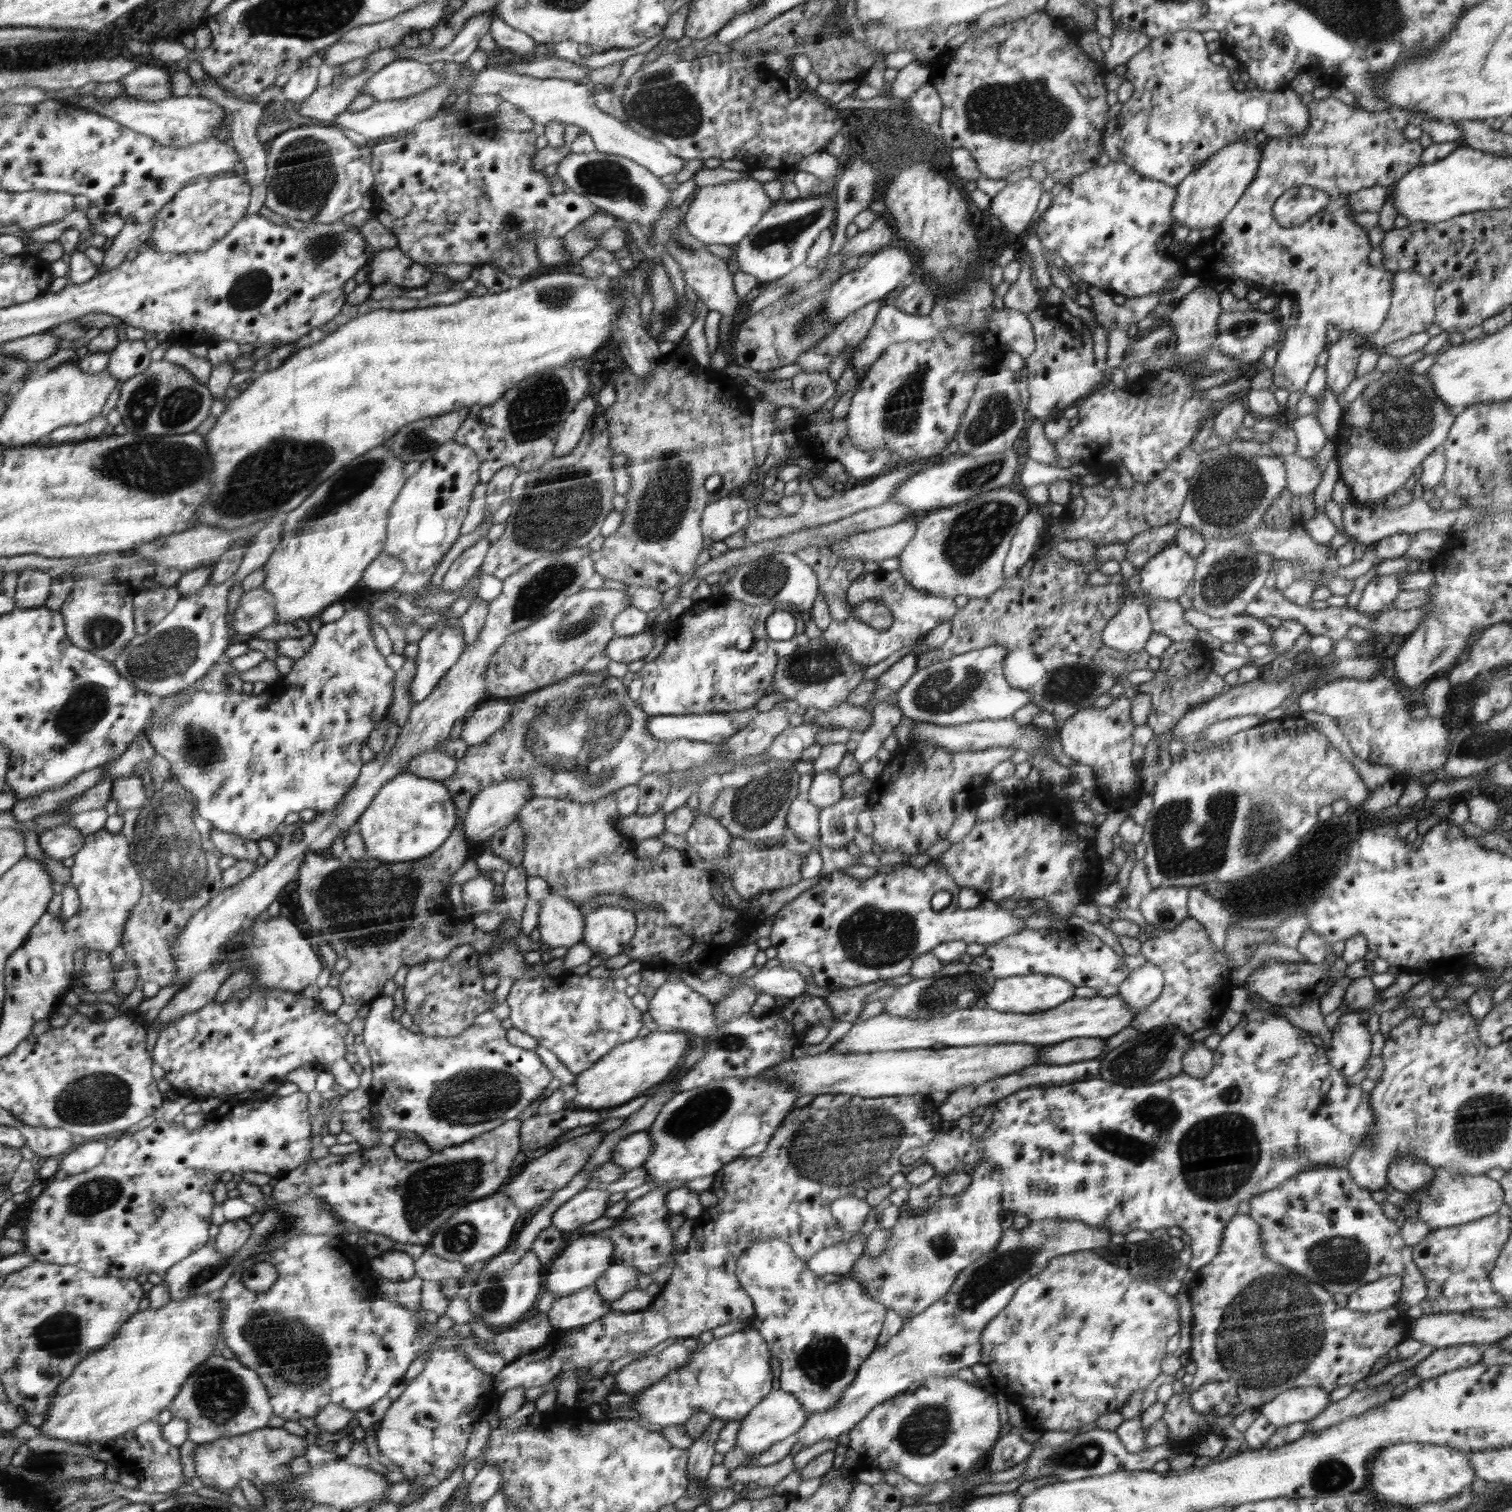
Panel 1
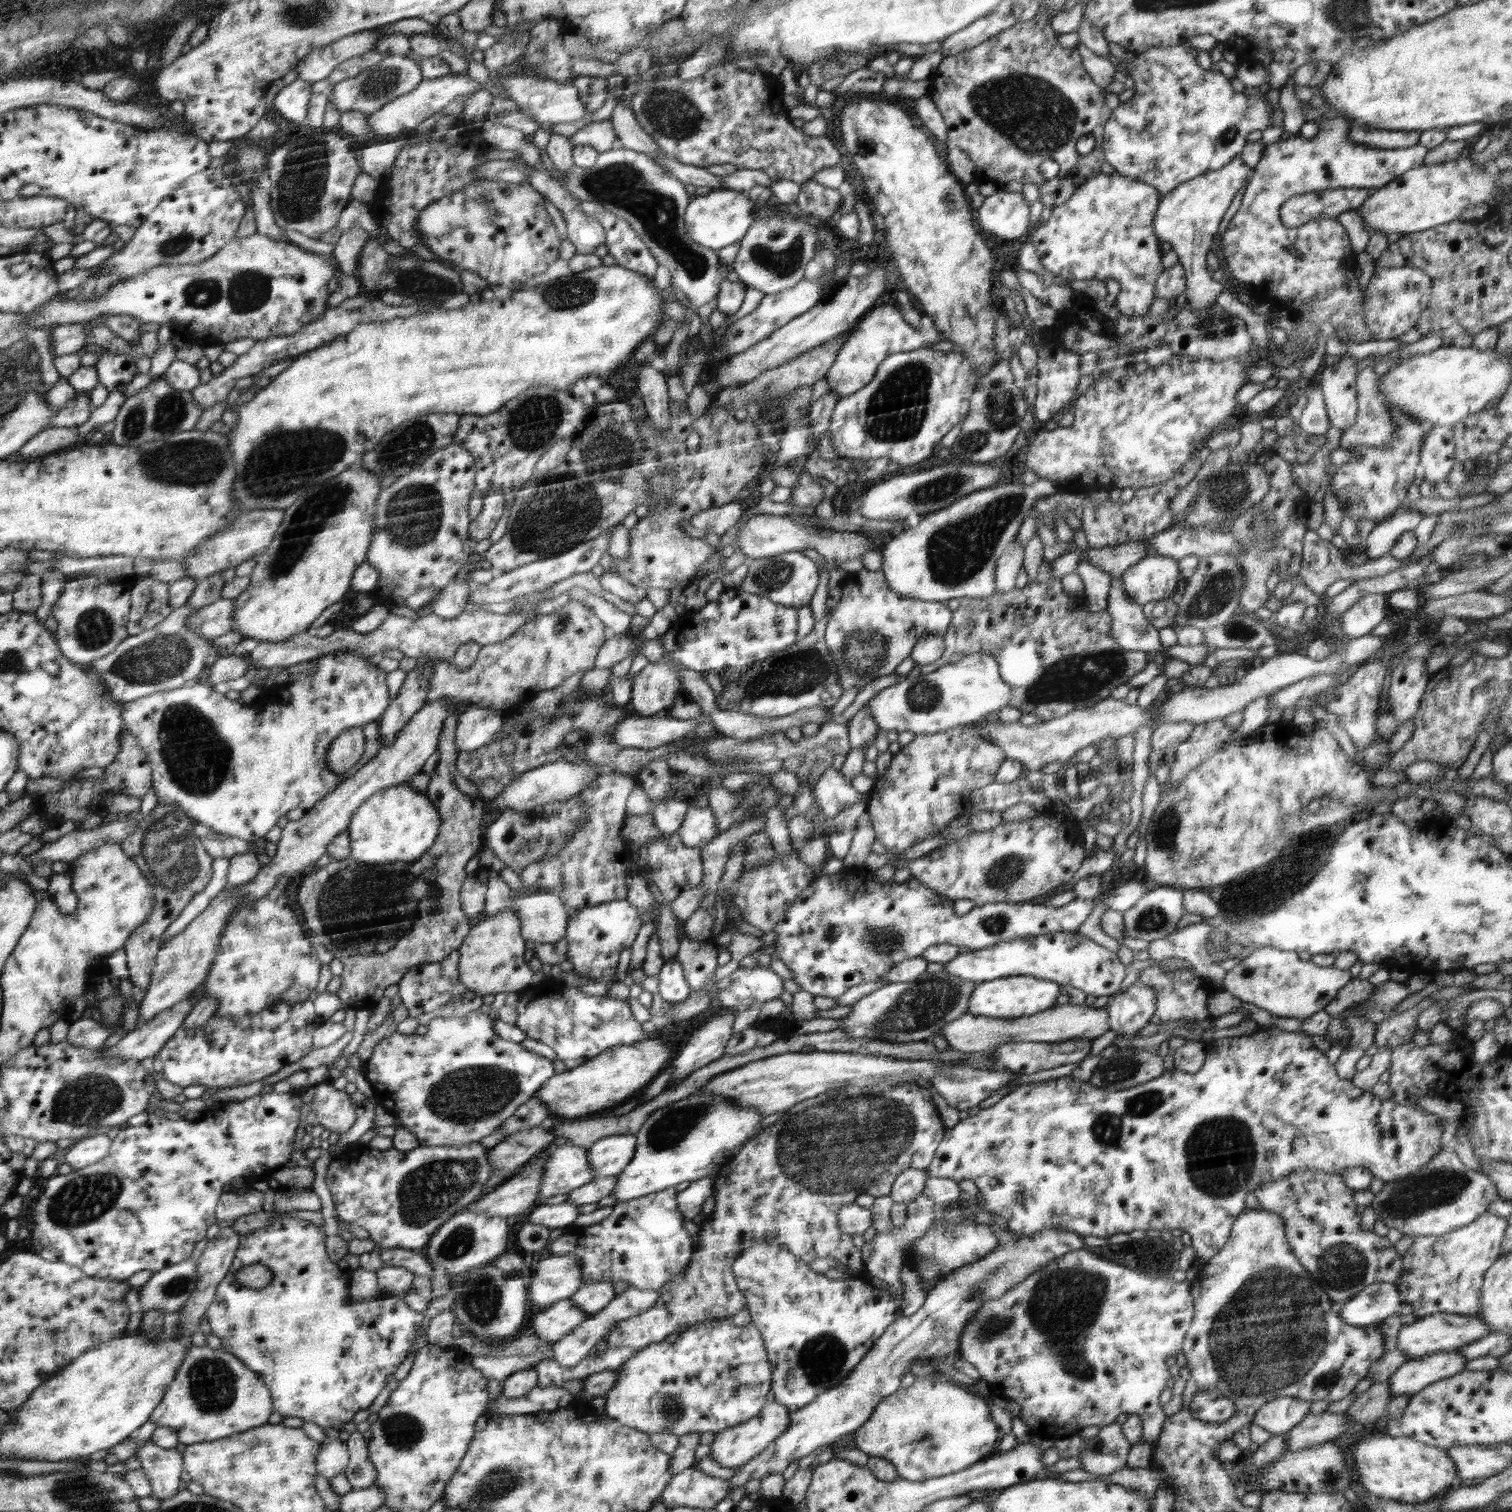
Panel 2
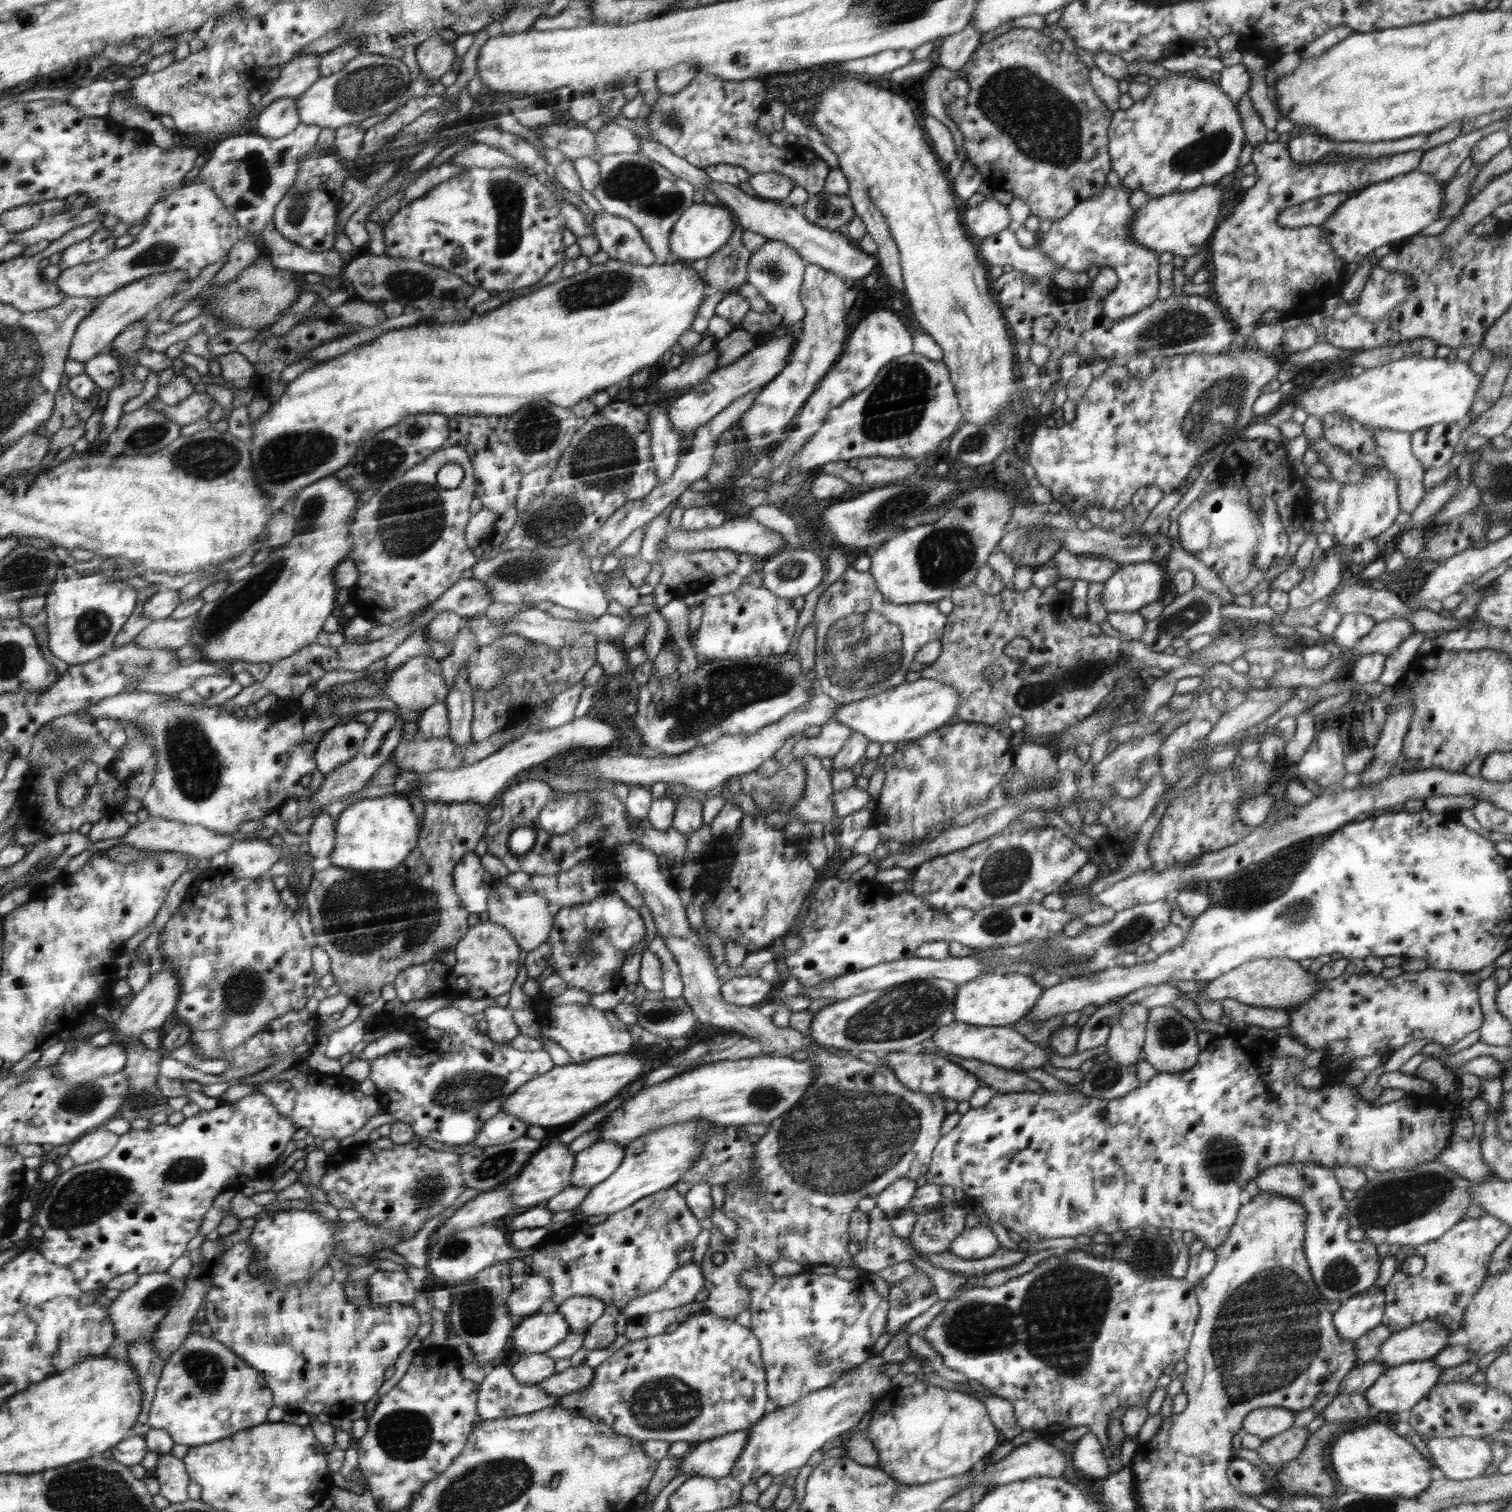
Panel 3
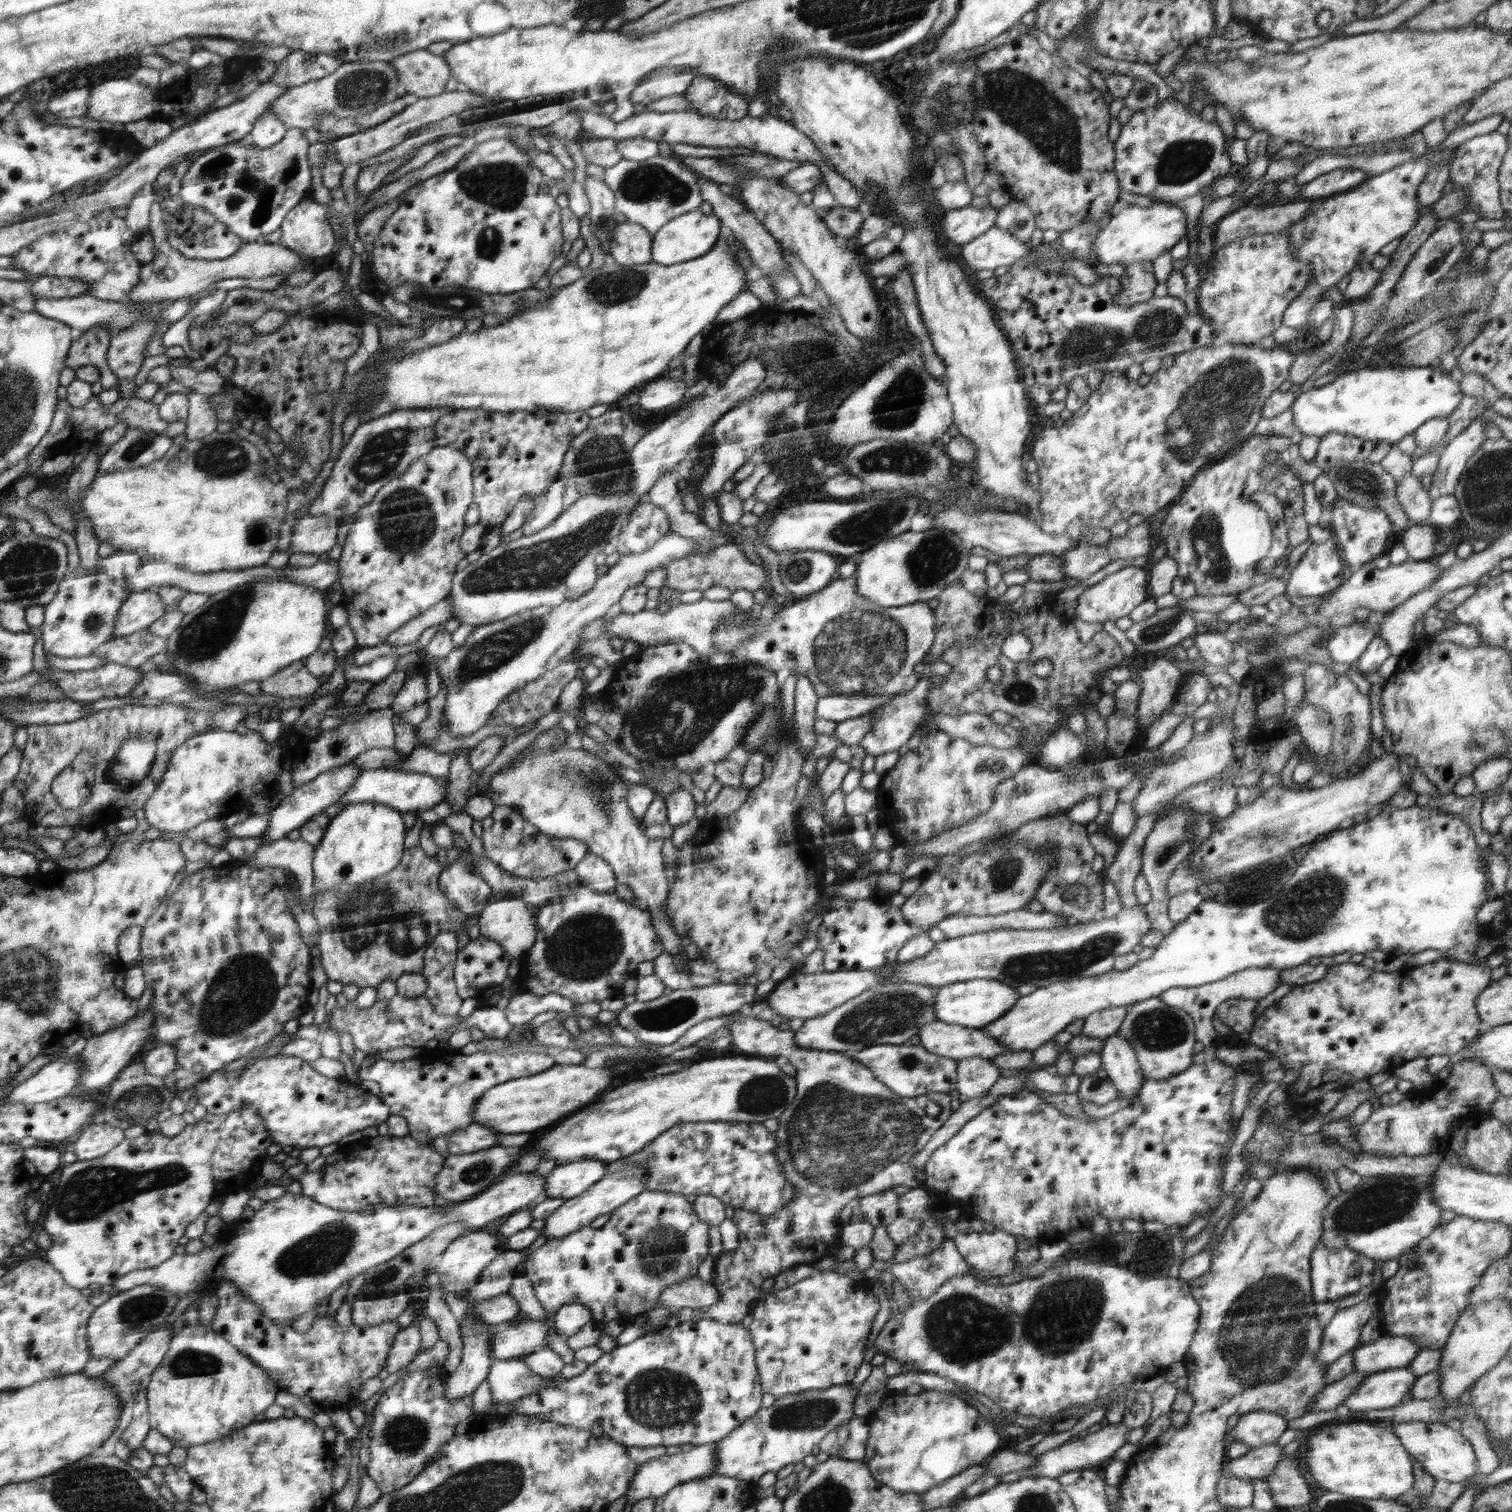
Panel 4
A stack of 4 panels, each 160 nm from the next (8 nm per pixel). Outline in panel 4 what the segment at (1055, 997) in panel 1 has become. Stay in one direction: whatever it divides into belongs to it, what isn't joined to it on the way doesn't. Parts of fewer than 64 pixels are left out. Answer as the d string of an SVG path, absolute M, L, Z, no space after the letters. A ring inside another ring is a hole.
M987 978L974 979L939 987L933 998L933 1009L938 1021L978 1029L1004 1016L1020 997L1009 984Z

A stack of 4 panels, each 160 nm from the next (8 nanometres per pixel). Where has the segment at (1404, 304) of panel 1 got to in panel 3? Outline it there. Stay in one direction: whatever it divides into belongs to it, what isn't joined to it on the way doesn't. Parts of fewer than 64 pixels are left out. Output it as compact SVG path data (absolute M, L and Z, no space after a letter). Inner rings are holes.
M1376 265L1370 271L1362 292L1356 305L1356 314L1363 319L1376 320L1384 318L1390 311L1393 311L1399 304L1402 304L1406 297L1413 292L1414 281L1405 274L1390 272Z

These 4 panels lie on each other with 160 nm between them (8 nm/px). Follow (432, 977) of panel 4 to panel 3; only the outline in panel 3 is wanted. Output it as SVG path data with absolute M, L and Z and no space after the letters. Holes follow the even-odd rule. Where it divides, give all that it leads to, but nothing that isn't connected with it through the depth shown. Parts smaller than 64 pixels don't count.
M454 1005L445 1006L426 1018L428 1025L441 1030L443 1036L434 1044L436 1052L406 1052L406 1046L388 1052L370 1061L371 1071L367 1076L376 1084L375 1096L383 1112L395 1120L408 1123L414 1133L414 1141L430 1138L445 1145L461 1145L473 1142L486 1120L496 1116L505 1101L518 1087L552 1071L554 1064L544 1049L536 1051L514 1050L492 1041L478 1031L478 1021Z

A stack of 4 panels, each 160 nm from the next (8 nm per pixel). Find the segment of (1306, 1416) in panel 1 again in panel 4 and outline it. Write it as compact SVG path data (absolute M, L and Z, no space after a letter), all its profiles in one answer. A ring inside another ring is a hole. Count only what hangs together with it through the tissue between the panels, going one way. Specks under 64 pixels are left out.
M1255 1411L1240 1415L1234 1428L1228 1430L1224 1446L1246 1443L1251 1449L1276 1443L1287 1429L1287 1422L1274 1412Z

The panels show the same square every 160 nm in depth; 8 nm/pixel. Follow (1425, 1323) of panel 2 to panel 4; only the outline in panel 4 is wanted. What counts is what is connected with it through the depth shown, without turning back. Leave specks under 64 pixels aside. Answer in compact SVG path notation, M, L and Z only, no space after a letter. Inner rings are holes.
M1382 1336L1353 1349L1354 1371L1376 1373L1387 1369L1407 1367L1421 1348L1405 1336Z

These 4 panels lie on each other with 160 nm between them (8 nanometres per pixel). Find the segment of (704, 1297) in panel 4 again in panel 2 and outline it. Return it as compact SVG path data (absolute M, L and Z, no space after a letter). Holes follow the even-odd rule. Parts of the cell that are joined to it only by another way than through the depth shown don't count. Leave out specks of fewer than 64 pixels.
M629 1286L625 1291L616 1295L600 1312L591 1317L588 1316L570 1334L553 1343L551 1346L553 1357L551 1359L564 1366L564 1368L568 1368L568 1370L574 1368L586 1355L595 1350L594 1346L609 1333L617 1322L646 1312L650 1307L655 1306L660 1295L661 1288L658 1290L640 1290Z

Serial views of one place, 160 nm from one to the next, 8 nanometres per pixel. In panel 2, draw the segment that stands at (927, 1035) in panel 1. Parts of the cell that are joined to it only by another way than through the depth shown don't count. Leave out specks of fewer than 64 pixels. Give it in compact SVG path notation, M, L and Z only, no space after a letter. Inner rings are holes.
M1056 1005L1030 1016L1022 1016L1012 1020L1003 1018L992 1018L991 1016L976 1016L969 1012L964 1013L960 1018L948 1023L936 1035L942 1035L948 1042L948 1046L954 1047L962 1052L980 1052L995 1049L995 1046L1006 1042L1048 1042L1060 1043L1076 1039L1094 1040L1108 1030L1108 1011L1106 1007L1089 1007L1083 1005Z

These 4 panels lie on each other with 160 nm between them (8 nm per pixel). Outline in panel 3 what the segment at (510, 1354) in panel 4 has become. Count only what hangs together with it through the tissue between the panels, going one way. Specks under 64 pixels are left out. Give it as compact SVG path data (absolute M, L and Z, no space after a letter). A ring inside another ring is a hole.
M536 1312L522 1319L512 1331L513 1352L536 1354L550 1351L570 1334L569 1323L562 1313Z

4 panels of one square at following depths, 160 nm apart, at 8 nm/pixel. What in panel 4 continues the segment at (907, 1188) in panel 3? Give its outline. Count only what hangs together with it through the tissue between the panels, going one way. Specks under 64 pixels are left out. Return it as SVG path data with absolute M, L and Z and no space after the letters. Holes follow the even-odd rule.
M890 1189L878 1194L871 1194L858 1200L862 1206L862 1214L870 1220L872 1226L887 1227L896 1217L900 1216L898 1199L900 1194Z

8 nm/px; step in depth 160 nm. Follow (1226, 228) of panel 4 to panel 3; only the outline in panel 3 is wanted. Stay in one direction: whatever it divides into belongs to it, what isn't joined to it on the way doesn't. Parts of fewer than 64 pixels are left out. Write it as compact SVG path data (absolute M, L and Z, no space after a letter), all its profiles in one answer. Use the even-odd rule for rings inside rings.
M1348 190L1333 192L1290 206L1277 216L1277 223L1288 228L1318 226L1329 220L1352 194L1354 192Z

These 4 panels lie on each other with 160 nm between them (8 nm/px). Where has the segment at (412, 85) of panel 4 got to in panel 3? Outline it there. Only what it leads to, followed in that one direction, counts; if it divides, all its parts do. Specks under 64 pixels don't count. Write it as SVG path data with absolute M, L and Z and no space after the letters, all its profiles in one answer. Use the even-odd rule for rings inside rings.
M435 36L417 47L416 57L420 75L429 80L429 87L432 89L450 71L456 58L455 48L441 37Z

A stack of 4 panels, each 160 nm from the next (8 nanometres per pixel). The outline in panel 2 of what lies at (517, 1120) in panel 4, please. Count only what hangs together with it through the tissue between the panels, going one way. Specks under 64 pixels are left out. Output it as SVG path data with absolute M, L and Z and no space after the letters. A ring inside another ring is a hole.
M658 1035L648 1037L640 1044L622 1045L610 1048L601 1055L591 1058L588 1063L548 1079L541 1090L533 1098L545 1102L552 1118L568 1120L583 1116L590 1112L598 1112L602 1108L610 1108L624 1098L632 1096L636 1090L644 1088L670 1060L670 1048Z

